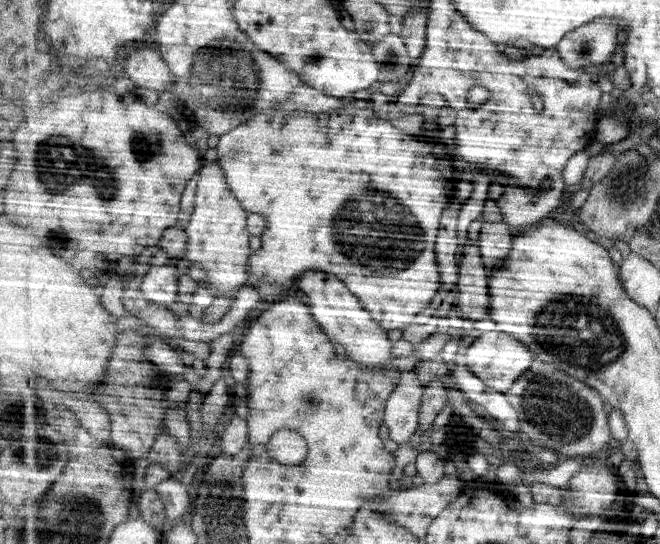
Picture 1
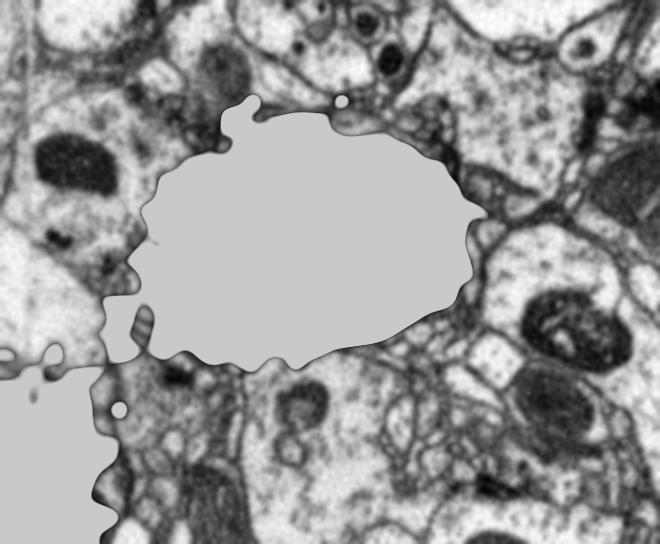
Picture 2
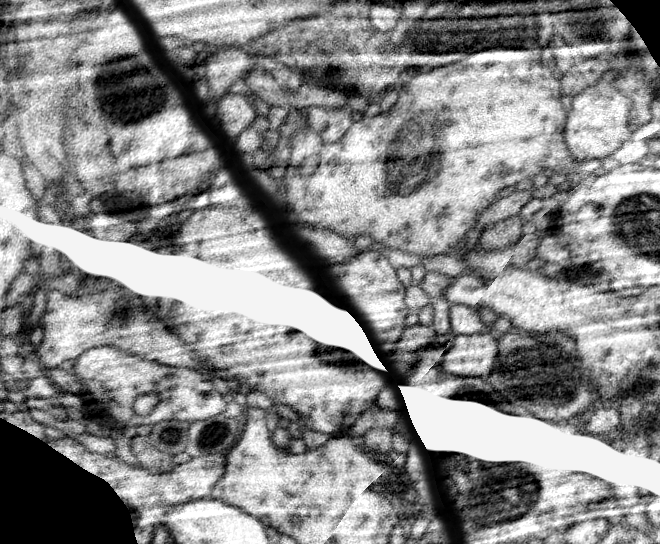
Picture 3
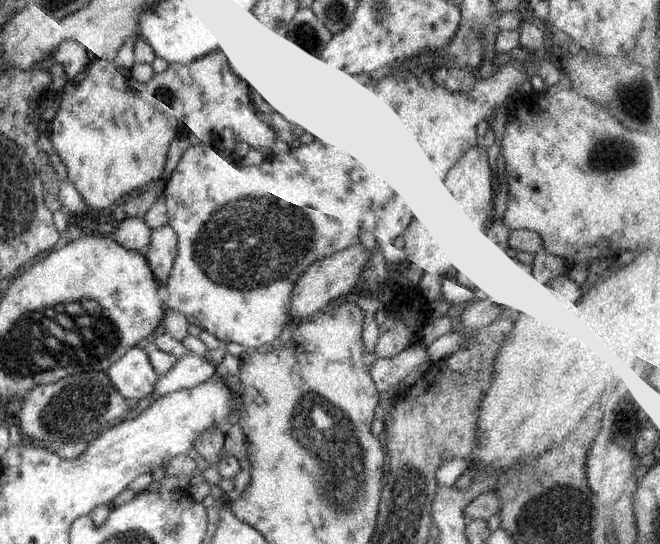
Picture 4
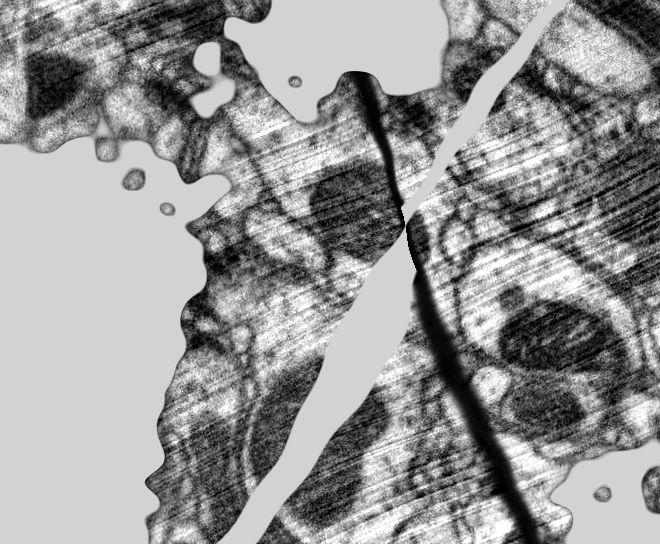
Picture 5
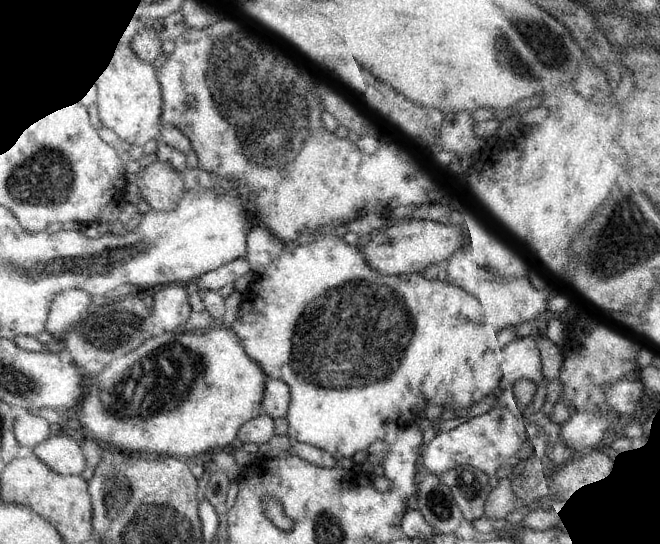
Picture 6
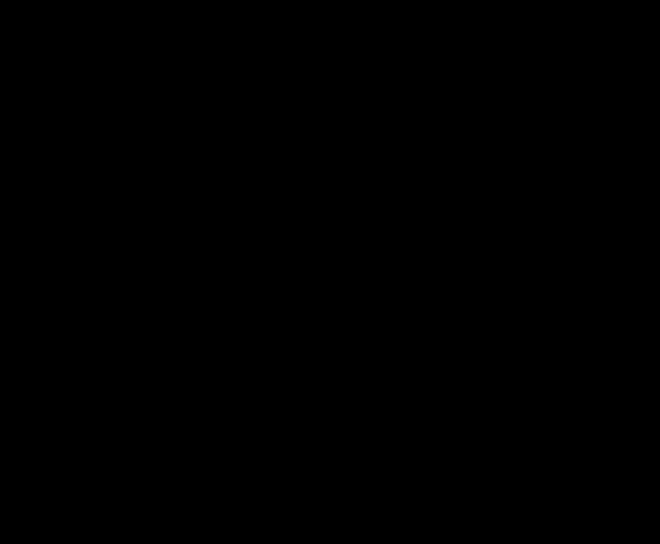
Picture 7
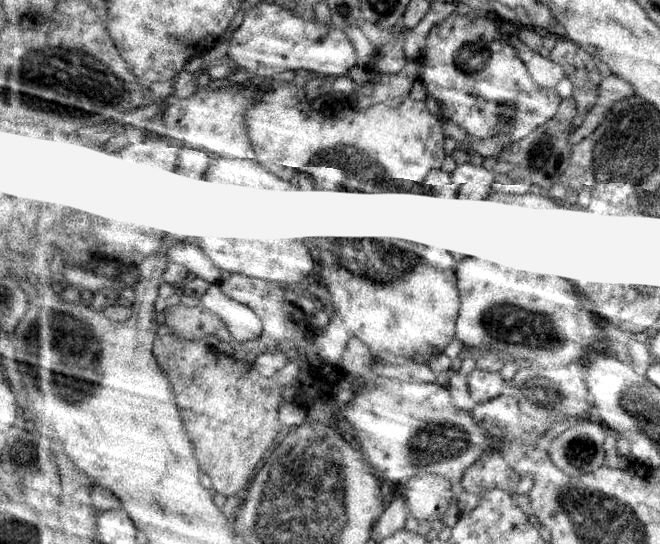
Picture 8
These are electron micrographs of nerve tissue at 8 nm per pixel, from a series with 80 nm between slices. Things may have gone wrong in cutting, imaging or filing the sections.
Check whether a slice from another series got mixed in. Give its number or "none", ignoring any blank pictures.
none

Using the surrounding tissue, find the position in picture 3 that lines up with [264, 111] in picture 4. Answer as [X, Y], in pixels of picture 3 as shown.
[233, 424]

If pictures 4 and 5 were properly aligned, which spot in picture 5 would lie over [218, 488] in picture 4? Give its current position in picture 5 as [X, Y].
[452, 481]

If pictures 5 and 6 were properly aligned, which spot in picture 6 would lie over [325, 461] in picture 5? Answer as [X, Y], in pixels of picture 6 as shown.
[263, 97]

